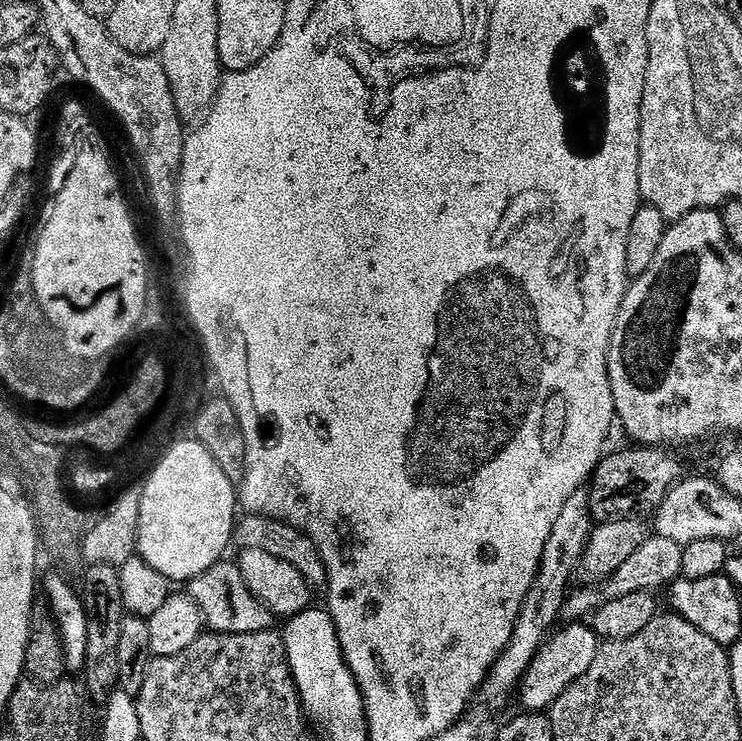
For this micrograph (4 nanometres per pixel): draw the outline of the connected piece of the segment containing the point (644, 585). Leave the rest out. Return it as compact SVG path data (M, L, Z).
M657 534L649 535L647 542L638 550L634 550L622 570L618 570L609 580L603 581L604 594L600 593L596 586L584 586L581 592L573 591L564 601L563 619L568 622L580 622L591 617L597 608L601 608L605 600L613 600L624 593L652 592L663 586L671 585L672 581L680 576L682 570L682 554L684 549L678 542L674 542L665 536Z

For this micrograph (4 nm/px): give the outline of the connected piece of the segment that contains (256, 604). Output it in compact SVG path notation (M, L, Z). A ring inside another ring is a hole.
M221 562L210 566L202 575L195 576L187 585L187 595L192 597L198 610L204 616L204 623L212 632L226 634L254 634L266 632L273 627L272 611L246 586L240 573L239 563Z

